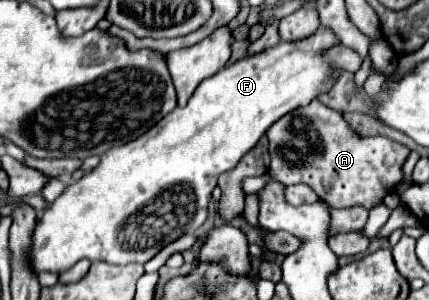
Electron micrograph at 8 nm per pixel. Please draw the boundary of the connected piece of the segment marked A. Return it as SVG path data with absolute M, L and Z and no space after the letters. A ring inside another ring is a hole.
M317 99L273 123L267 137L271 155L269 175L281 185L309 185L335 209L361 205L369 211L381 205L383 197L395 193L395 187L401 183L403 163L411 153L409 147L387 137L357 135L341 113L329 109Z

